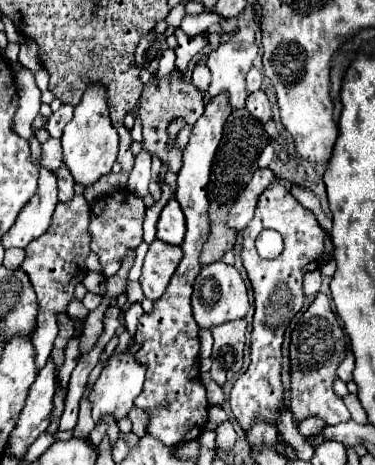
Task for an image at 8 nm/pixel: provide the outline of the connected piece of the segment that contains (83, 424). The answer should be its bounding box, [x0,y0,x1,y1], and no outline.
[74,389,94,439]

